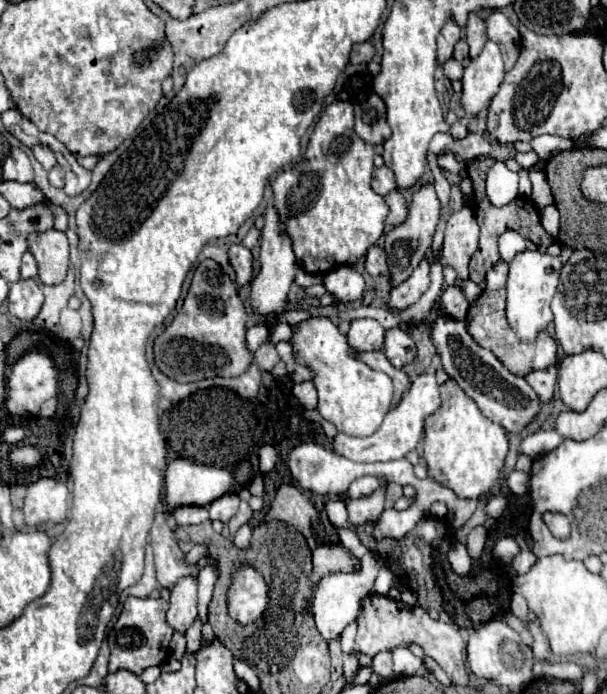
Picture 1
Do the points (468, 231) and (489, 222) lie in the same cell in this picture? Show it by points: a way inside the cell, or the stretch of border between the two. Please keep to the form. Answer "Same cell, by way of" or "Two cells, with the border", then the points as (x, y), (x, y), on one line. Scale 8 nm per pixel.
Two cells, with the border (469, 278), (469, 262), (472, 258), (472, 255), (476, 253), (476, 251), (478, 250), (480, 232), (480, 226), (478, 220), (476, 219), (473, 207)

